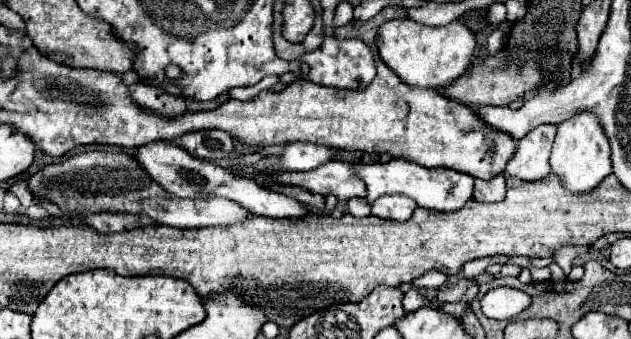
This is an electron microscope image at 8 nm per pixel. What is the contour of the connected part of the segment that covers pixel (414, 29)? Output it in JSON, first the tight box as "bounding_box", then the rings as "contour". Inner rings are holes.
{"bounding_box":[376,18,476,90],"contour":[[[396,18],[380,26],[376,46],[380,58],[402,78],[402,82],[410,86],[438,90],[442,86],[448,86],[454,78],[462,76],[462,72],[466,72],[476,48],[476,38],[472,30],[458,20],[452,20],[444,26],[424,26],[408,18]]]}

